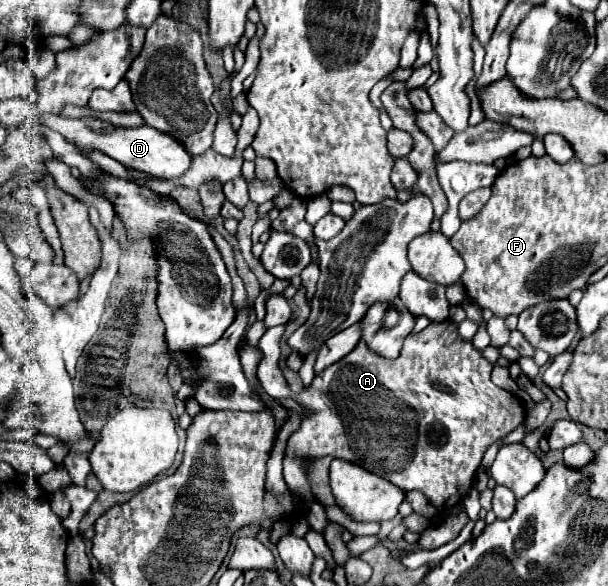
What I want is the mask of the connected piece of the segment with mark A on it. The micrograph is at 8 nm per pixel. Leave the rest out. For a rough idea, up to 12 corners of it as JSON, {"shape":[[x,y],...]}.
{"shape":[[451,321],[397,359],[361,341],[287,393],[305,459],[357,463],[461,503],[523,401]]}

